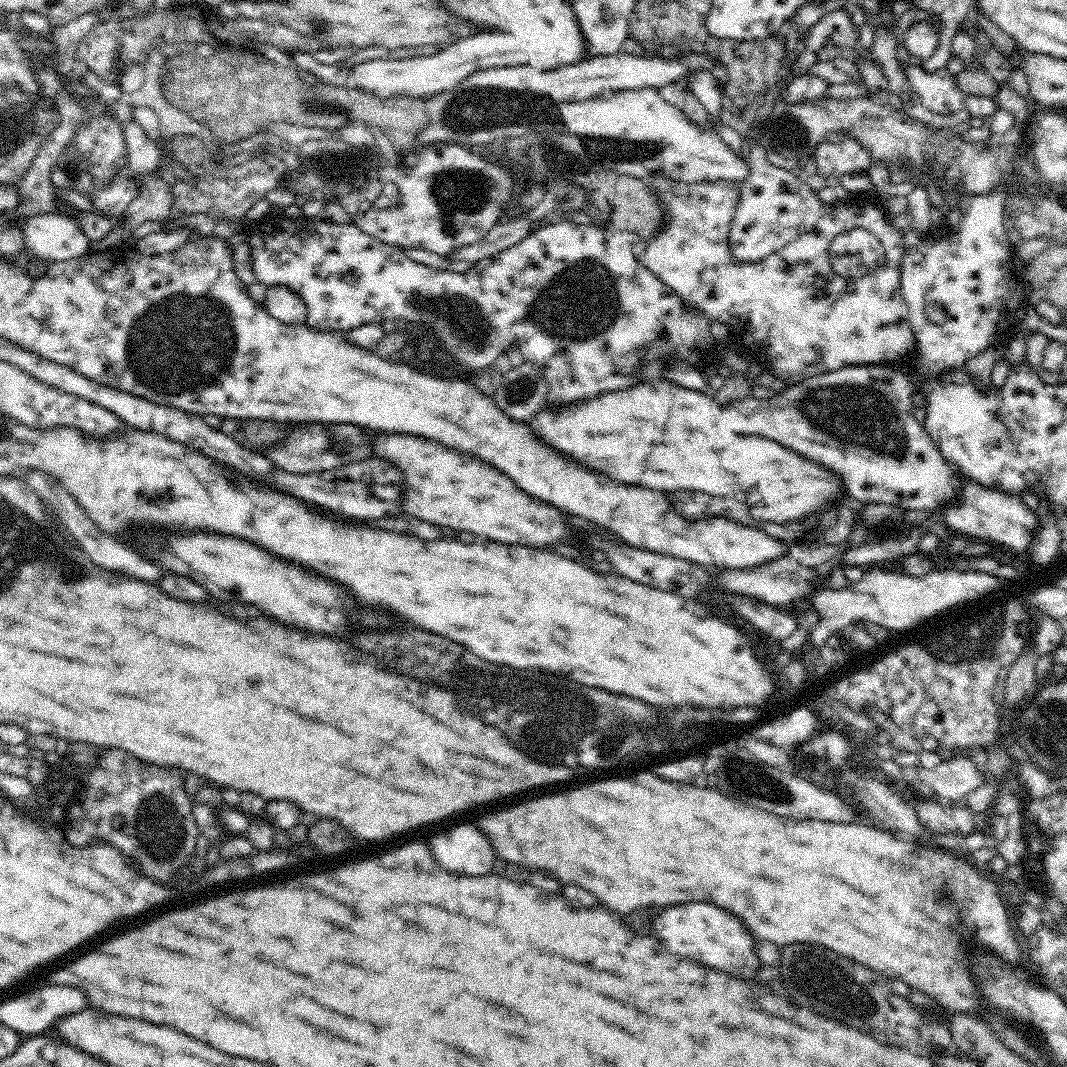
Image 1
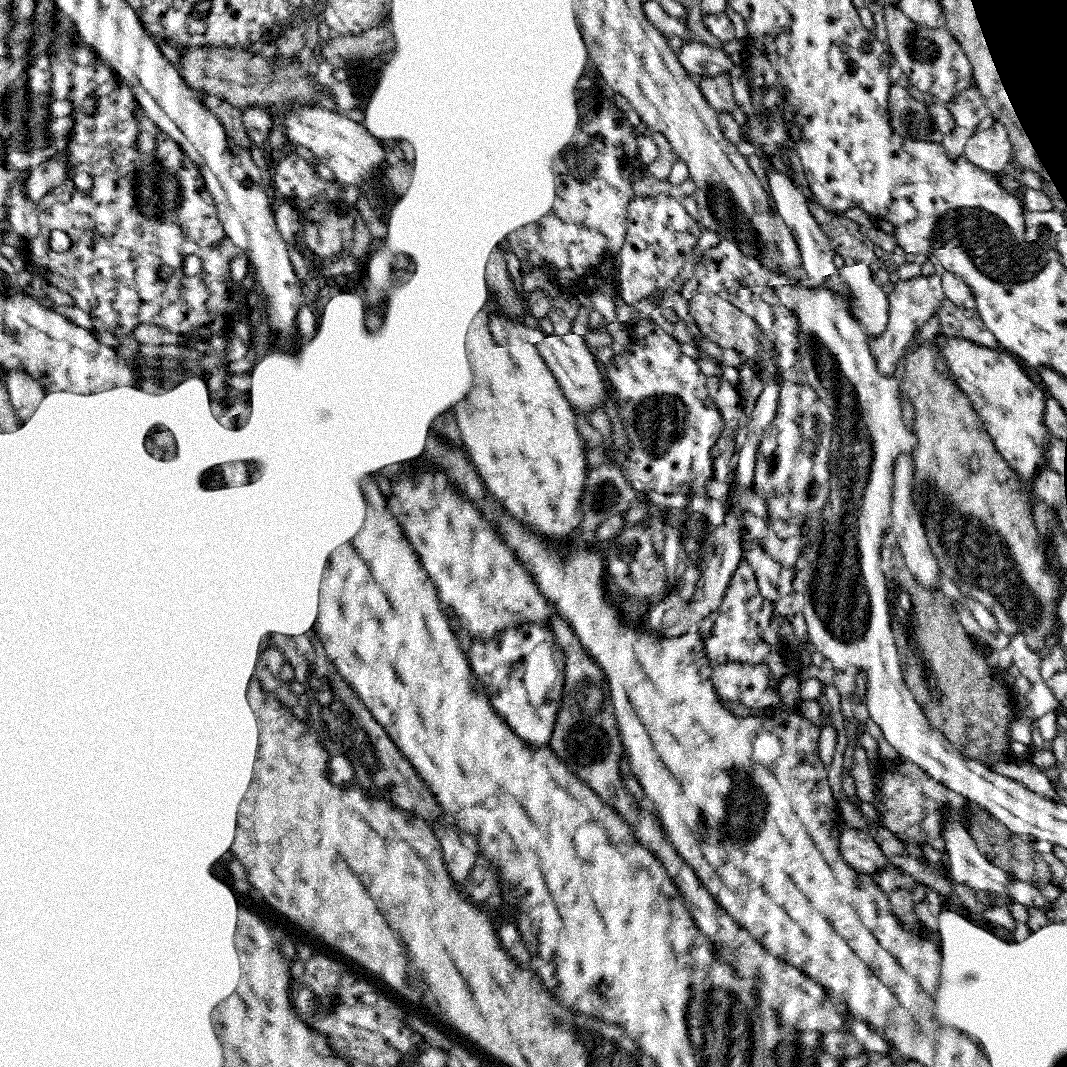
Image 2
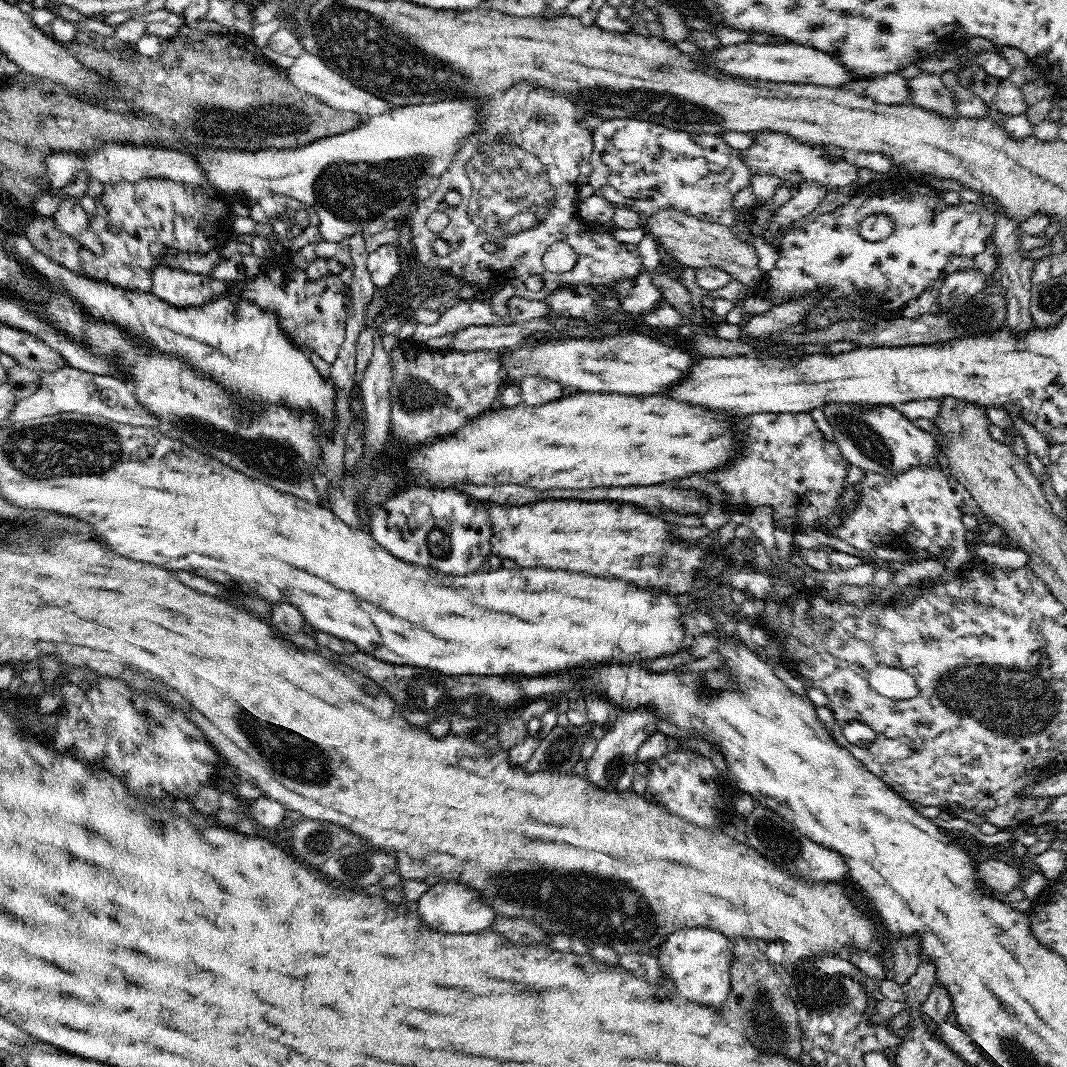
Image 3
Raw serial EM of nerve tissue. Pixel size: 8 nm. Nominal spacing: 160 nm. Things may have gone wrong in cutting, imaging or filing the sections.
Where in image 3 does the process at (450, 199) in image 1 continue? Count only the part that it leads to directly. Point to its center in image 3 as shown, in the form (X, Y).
(382, 265)

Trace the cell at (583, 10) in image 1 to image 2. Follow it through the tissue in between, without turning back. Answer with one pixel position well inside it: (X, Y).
(912, 302)

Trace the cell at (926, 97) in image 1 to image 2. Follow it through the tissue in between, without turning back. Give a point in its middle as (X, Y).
(668, 27)

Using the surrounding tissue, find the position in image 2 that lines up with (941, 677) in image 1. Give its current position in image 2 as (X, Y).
(121, 222)

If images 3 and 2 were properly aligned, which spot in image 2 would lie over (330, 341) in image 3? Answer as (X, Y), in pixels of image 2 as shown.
(724, 673)

